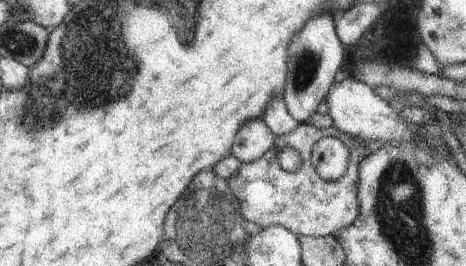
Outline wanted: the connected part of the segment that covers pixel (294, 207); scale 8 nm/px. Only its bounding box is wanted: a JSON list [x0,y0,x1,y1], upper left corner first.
[228,123,366,237]

